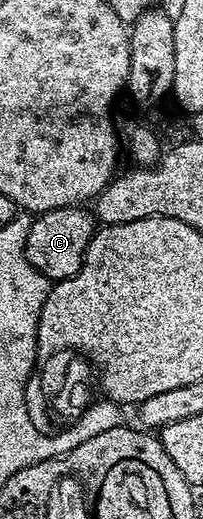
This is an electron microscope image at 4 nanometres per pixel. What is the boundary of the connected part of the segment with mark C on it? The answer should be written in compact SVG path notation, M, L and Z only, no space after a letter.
M72 206L40 212L28 223L23 256L48 281L67 280L83 265L87 247L97 231L97 221L86 207Z

